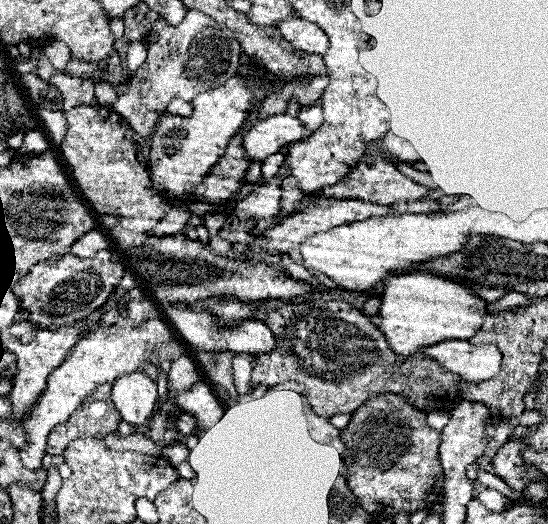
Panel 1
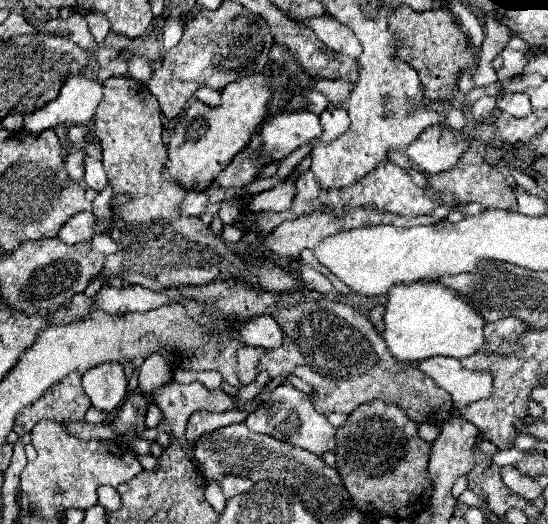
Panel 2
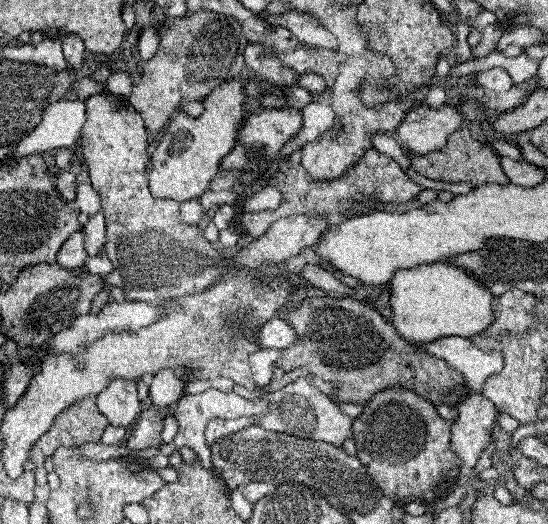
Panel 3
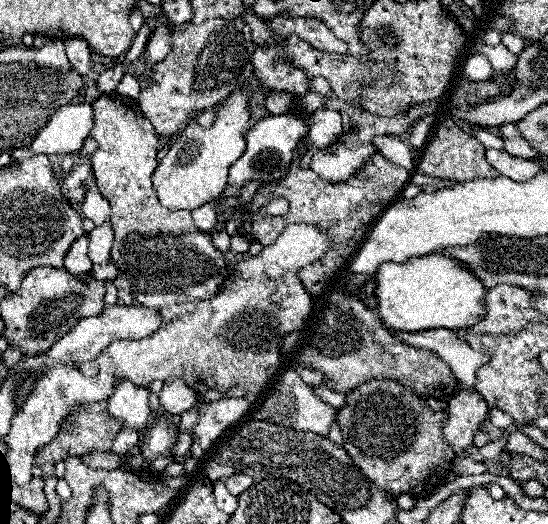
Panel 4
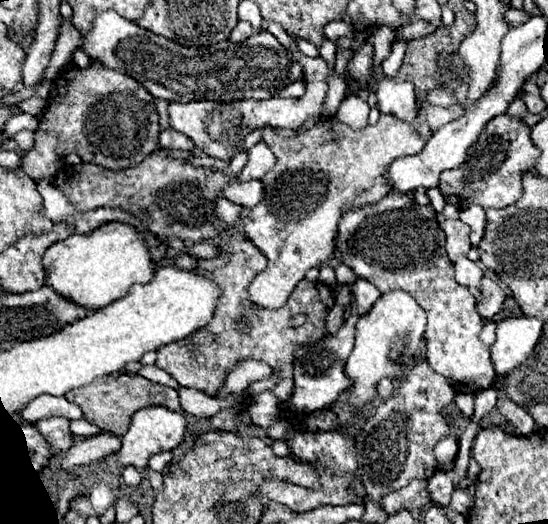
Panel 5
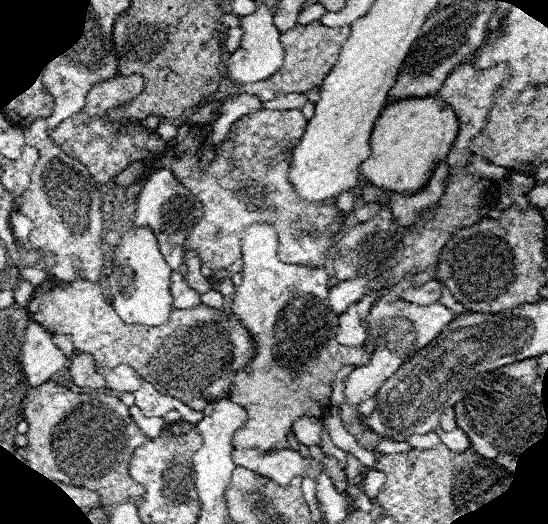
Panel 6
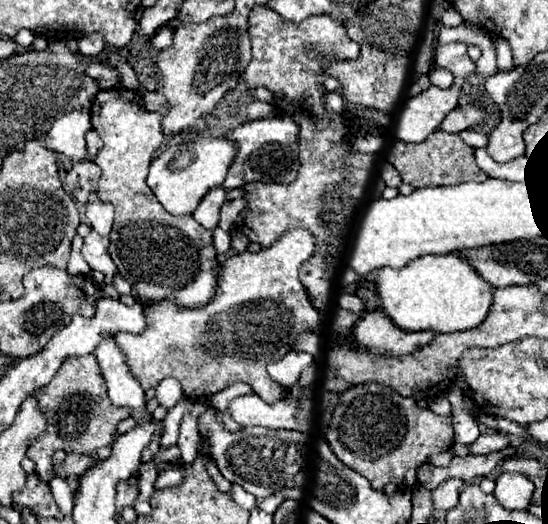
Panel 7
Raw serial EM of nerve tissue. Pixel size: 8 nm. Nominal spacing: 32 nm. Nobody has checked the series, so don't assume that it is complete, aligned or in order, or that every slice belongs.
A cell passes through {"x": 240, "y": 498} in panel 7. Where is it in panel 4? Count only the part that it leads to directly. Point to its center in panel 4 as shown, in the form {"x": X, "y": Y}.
{"x": 282, "y": 396}

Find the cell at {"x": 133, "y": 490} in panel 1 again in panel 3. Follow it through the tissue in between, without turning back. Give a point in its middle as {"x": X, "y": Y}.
{"x": 110, "y": 486}

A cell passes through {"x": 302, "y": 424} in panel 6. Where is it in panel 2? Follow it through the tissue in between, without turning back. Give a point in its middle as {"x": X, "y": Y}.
{"x": 154, "y": 373}

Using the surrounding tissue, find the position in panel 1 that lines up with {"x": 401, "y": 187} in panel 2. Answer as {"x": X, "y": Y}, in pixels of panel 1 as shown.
{"x": 384, "y": 178}

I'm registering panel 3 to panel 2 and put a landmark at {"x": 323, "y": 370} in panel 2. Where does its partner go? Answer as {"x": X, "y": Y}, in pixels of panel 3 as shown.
{"x": 335, "y": 364}

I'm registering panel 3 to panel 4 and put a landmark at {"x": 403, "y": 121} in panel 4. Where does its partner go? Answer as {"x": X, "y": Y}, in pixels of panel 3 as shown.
{"x": 392, "y": 114}

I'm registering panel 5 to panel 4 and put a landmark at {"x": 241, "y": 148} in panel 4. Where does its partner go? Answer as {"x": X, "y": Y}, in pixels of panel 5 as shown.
{"x": 346, "y": 369}

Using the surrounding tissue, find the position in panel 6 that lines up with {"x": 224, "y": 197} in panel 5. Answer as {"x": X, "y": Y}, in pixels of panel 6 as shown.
{"x": 354, "y": 280}

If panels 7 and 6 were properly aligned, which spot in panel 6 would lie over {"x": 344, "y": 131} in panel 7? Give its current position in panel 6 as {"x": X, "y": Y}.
{"x": 195, "y": 140}

